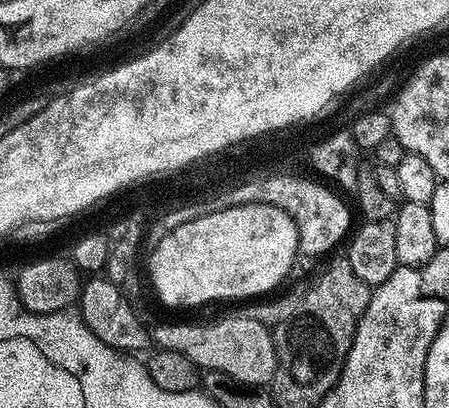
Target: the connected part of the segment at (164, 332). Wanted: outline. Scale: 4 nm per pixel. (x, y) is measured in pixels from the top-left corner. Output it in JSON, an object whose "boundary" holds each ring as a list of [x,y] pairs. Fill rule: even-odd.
{"boundary":[[[239,314],[213,320],[210,324],[161,324],[152,329],[151,340],[158,349],[183,354],[198,369],[231,374],[231,378],[239,378],[239,382],[272,385],[277,369],[270,325],[254,322],[252,318],[243,318]]]}

